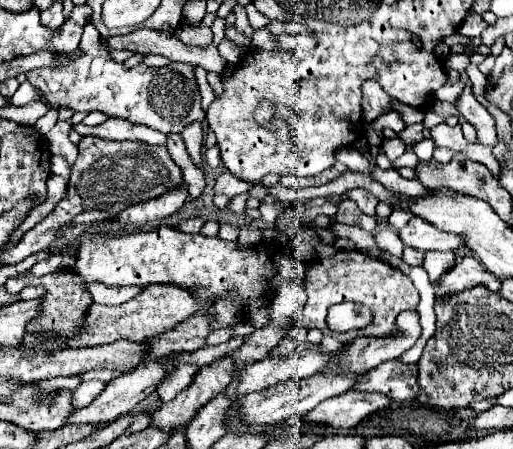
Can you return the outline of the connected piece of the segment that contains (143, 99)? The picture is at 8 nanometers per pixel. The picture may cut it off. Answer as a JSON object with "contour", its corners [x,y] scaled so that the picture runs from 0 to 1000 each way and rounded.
{"contour":[[[179,53],[164,58],[156,111],[164,116],[164,125],[144,138],[125,138],[117,156],[74,151],[51,160],[55,183],[62,183],[62,192],[86,209],[94,236],[133,236],[156,249],[195,245],[218,263],[285,276],[320,298],[355,294],[370,272],[398,267],[390,200],[378,178],[366,178],[355,165],[327,156],[327,147],[288,151],[273,143],[261,151],[246,151],[242,143],[222,138],[214,116],[195,98],[195,76]]]}

